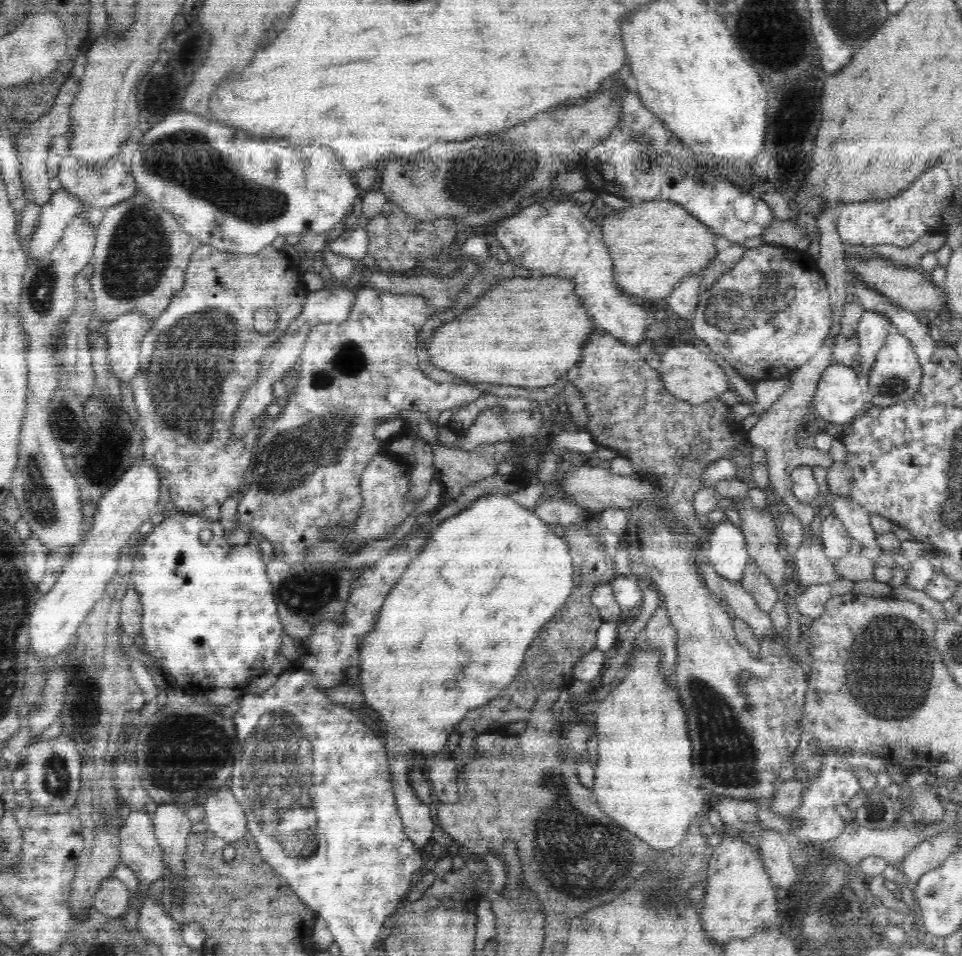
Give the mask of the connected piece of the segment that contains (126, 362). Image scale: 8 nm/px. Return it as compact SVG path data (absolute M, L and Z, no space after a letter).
M140 311L121 314L106 324L106 344L112 373L129 383L140 370L142 339L151 329L148 317Z

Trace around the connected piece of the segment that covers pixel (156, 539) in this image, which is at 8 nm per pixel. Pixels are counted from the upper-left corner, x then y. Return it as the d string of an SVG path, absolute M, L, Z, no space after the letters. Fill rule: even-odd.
M170 511L163 521L153 525L144 543L141 545L138 544L138 552L135 554L132 578L134 581L134 591L138 593L142 605L142 637L144 637L142 645L144 645L144 648L148 650L150 655L156 658L156 663L168 680L168 684L170 684L170 689L178 689L196 698L201 694L204 695L209 690L212 690L212 688L243 688L244 685L249 682L249 679L262 676L262 674L266 674L270 671L272 666L274 666L276 656L281 654L280 648L282 648L283 629L277 613L277 604L274 600L271 580L267 574L267 565L266 562L262 560L262 554L258 546L230 544L230 540L226 540L225 530L219 521L207 520L200 512L184 513ZM206 528L212 530L213 536L210 541L202 542L200 532L206 530Z

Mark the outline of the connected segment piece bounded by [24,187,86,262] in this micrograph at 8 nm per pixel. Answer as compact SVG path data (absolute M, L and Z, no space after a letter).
M60 187L54 190L50 200L41 207L34 234L29 241L24 242L27 256L33 262L48 256L57 247L73 218L86 209L80 199Z

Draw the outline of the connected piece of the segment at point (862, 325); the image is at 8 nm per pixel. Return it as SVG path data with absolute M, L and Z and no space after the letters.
M869 310L862 312L857 328L859 347L856 368L863 386L867 385L870 369L873 368L877 358L876 354L882 348L886 337L896 332L898 329L883 314Z

